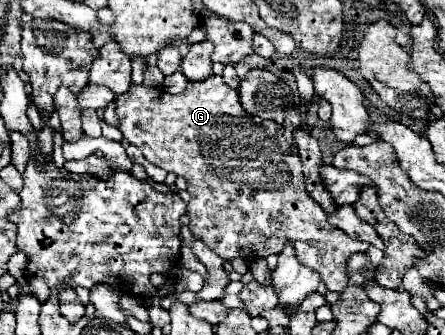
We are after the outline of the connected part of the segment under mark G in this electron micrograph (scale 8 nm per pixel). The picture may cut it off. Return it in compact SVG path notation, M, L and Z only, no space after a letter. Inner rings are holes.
M210 76L208 80L202 80L202 82L190 82L188 88L180 94L170 94L170 92L164 92L162 88L140 88L140 94L142 94L142 100L146 98L146 106L140 106L138 110L140 112L134 112L136 106L128 106L128 100L126 98L118 98L116 100L116 106L120 108L120 112L116 112L118 116L118 130L124 134L124 138L138 146L144 154L144 158L148 162L152 162L154 166L160 166L164 170L170 170L178 176L182 176L186 182L188 182L188 192L190 192L190 202L188 202L188 218L190 218L190 230L206 242L208 248L212 248L220 258L224 260L232 260L232 258L248 258L248 256L260 256L260 258L266 258L268 254L280 254L282 252L282 246L286 242L292 242L294 248L296 248L296 256L308 264L308 267L312 268L314 271L318 272L322 276L322 282L326 284L326 288L330 291L341 293L348 286L348 276L347 276L347 261L354 252L367 252L368 243L356 241L346 236L346 232L334 228L330 222L328 222L328 216L326 212L322 212L322 206L314 202L314 198L310 196L310 192L306 190L306 180L304 180L304 174L302 174L302 160L298 158L298 152L286 142L284 138L284 126L272 122L272 120L262 120L258 116L250 116L246 110L242 110L242 102L240 102L240 96L234 88L230 88L222 76ZM150 90L154 90L154 110L150 108Z

